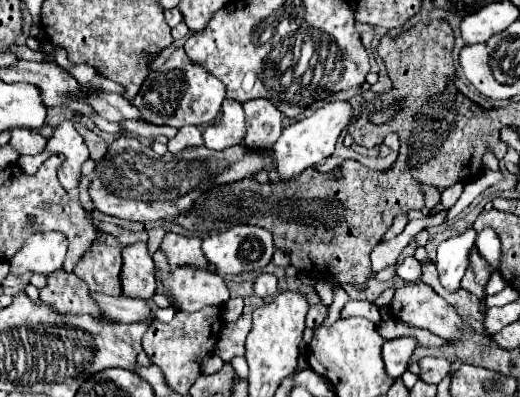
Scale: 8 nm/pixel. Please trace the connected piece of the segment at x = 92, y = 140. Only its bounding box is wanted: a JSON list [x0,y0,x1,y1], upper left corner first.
[74,121,108,161]

